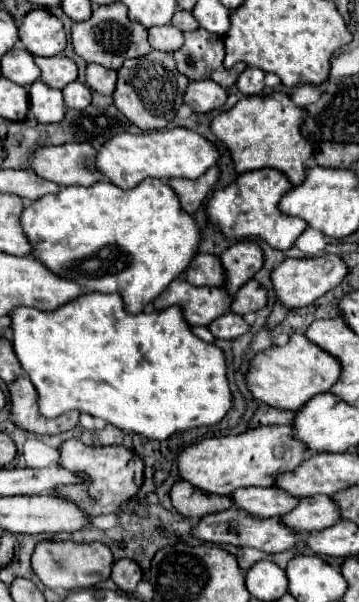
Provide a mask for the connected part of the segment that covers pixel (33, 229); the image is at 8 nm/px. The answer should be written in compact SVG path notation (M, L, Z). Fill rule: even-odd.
M146 178L142 184L130 190L122 190L110 180L100 180L94 186L66 186L58 194L34 200L22 212L22 226L30 242L34 244L32 256L44 262L52 272L66 280L78 282L88 292L118 292L124 298L130 314L142 312L148 304L160 296L172 280L182 276L202 242L202 228L188 214L178 194L160 178Z

